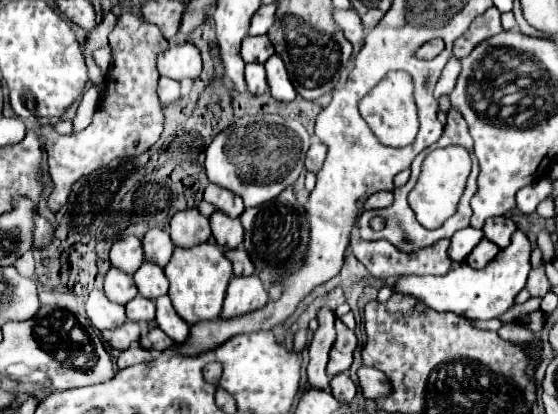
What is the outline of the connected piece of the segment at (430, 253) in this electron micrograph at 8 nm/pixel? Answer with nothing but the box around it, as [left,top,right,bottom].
[351,234,453,280]

